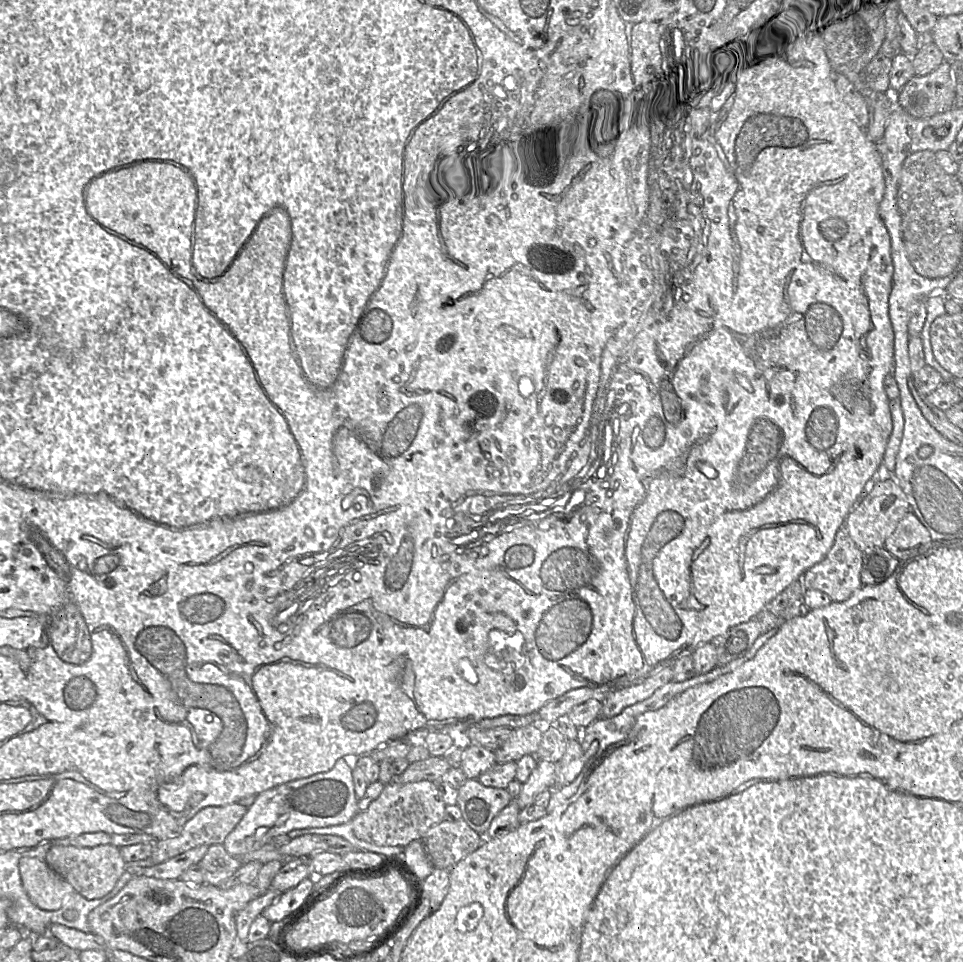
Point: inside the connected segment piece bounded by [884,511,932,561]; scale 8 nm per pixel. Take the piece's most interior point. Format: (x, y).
(910, 537)

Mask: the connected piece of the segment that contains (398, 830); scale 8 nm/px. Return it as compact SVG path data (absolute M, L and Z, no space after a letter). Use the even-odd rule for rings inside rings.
M397 779L385 784L381 794L370 803L364 811L359 811L350 821L355 836L375 845L406 847L414 840L420 840L433 826L445 820L446 804L443 801L438 783L432 781L418 781L400 783Z

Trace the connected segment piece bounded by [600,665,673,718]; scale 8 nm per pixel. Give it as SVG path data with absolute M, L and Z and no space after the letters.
M664 665L639 682L607 691L601 697L603 705L600 718L614 717L626 707L649 698L672 678L672 665Z

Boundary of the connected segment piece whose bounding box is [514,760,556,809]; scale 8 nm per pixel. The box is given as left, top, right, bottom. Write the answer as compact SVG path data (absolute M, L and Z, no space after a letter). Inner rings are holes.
M538 760L537 766L528 780L522 784L521 792L514 799L520 809L533 805L536 797L546 789L555 788L555 763L548 760Z

